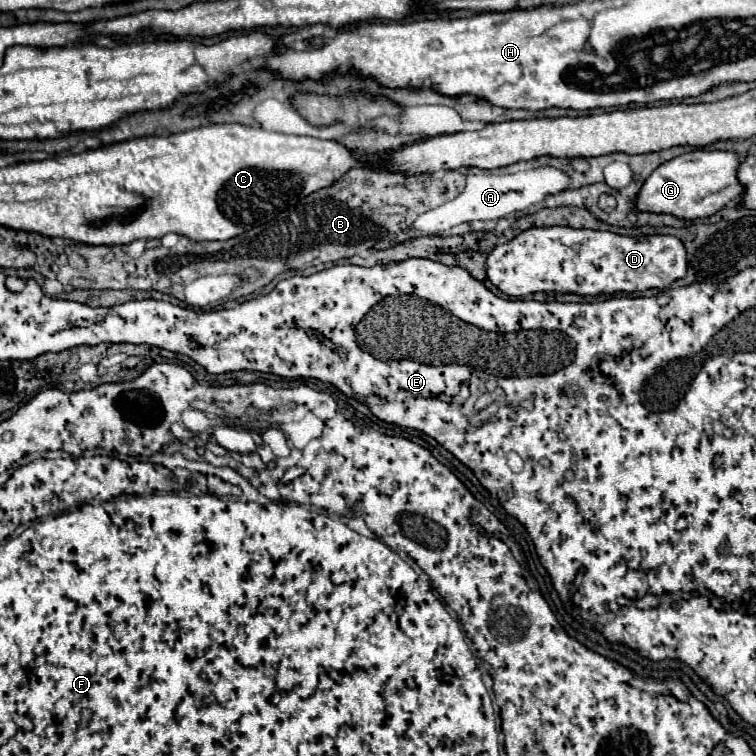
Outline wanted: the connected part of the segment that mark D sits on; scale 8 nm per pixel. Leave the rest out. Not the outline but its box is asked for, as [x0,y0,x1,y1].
[487,226,687,297]

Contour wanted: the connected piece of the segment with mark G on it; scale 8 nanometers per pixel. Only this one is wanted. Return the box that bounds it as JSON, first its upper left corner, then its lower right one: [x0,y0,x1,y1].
[637,149,745,219]

